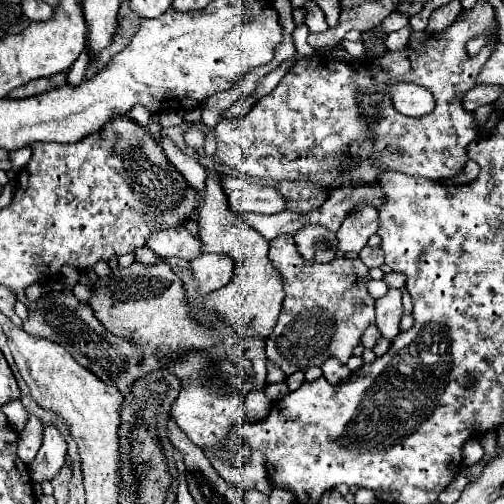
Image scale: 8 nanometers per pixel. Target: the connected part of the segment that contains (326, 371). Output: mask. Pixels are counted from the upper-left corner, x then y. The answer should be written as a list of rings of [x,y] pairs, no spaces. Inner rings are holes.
[[[327,359],[323,365],[321,365],[321,369],[323,369],[323,377],[329,381],[329,383],[341,383],[341,381],[345,381],[345,377],[349,377],[349,369],[343,365],[343,363],[339,363],[337,359]]]

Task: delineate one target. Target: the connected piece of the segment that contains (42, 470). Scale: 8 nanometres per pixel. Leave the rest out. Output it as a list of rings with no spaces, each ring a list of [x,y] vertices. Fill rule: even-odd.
[[[43,425],[43,445],[31,463],[31,479],[35,483],[49,481],[57,475],[57,471],[63,467],[67,455],[67,443],[65,437],[59,433],[55,425]]]

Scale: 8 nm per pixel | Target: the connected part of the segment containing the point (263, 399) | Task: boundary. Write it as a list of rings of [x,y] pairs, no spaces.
[[[263,389],[251,391],[244,399],[247,414],[251,417],[251,420],[254,421],[263,419],[270,411],[271,405],[273,405],[273,403]]]

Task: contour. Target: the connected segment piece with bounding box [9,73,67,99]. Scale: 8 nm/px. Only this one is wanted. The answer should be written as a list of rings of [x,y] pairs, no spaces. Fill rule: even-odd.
[[[57,73],[53,77],[29,81],[27,85],[21,85],[13,93],[9,93],[9,97],[11,99],[29,99],[29,97],[35,97],[35,95],[41,95],[41,93],[47,93],[47,91],[53,91],[53,89],[65,85],[65,83],[67,83],[67,73]]]

